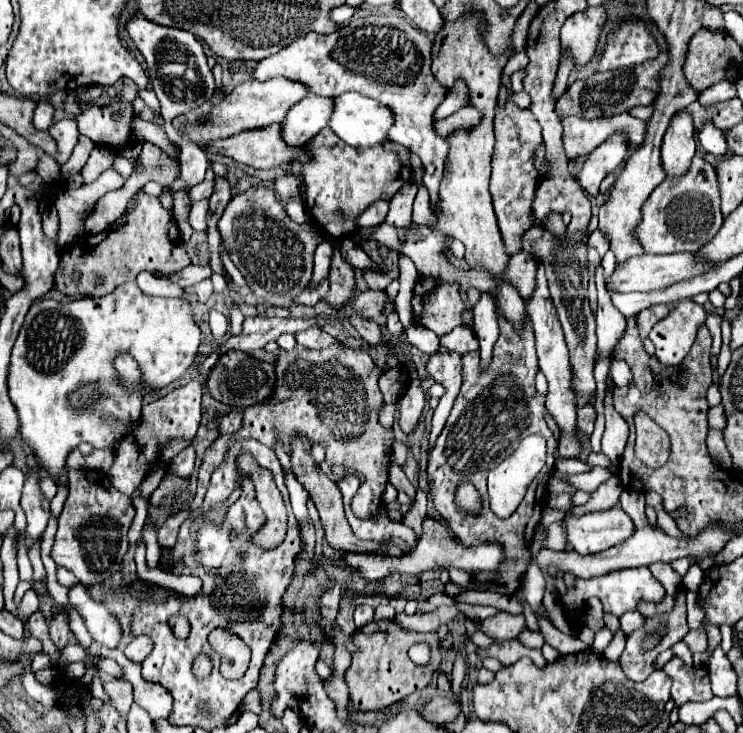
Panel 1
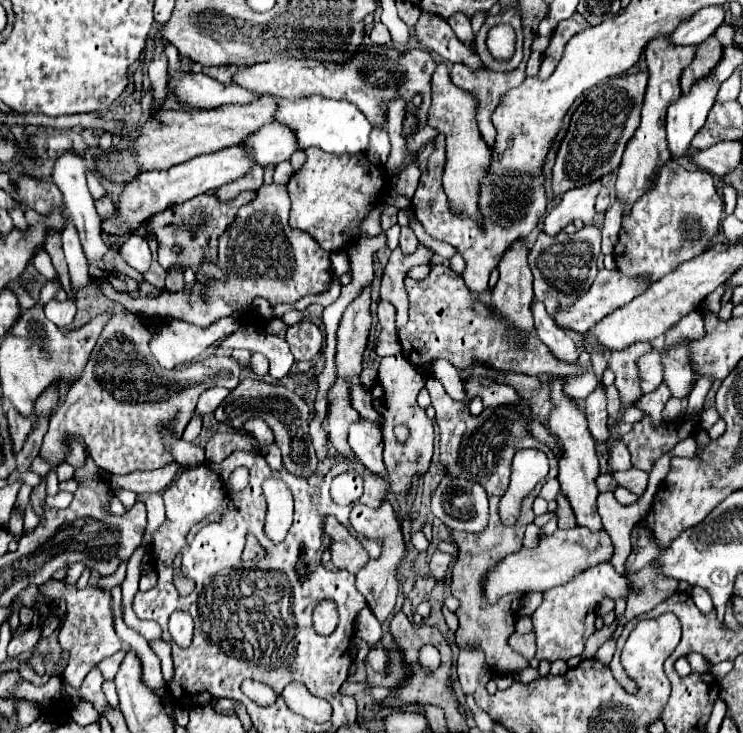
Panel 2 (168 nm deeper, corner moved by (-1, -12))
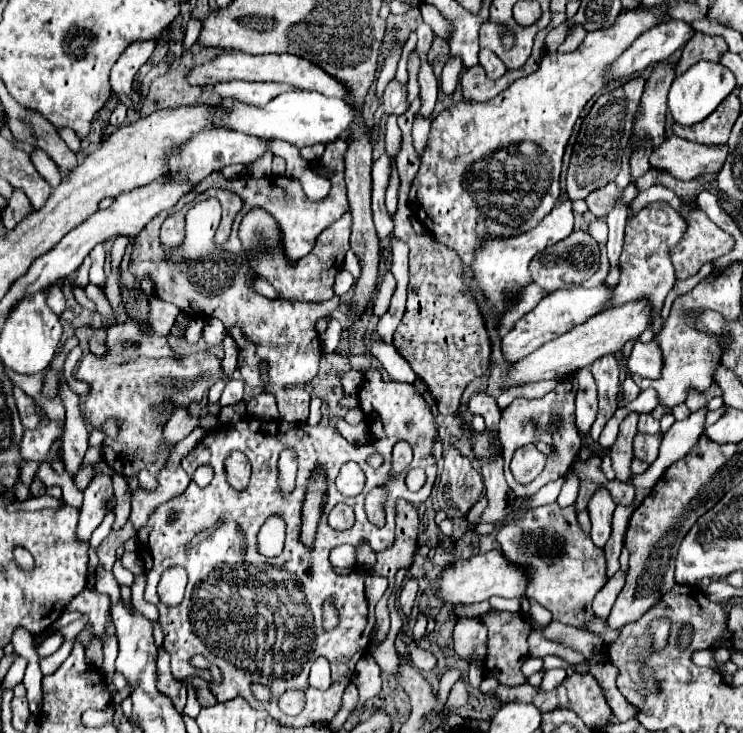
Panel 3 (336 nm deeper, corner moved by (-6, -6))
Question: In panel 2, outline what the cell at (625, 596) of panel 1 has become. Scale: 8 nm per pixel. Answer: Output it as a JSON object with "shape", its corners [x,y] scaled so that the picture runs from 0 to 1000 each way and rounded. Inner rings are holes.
{"shape":[[[809,767],[801,775],[790,775],[763,797],[734,808],[725,835],[720,835],[717,840],[717,854],[723,865],[720,898],[725,903],[736,900],[742,906],[747,900],[763,903],[766,898],[779,895],[786,887],[787,870],[798,862],[798,835],[814,813],[825,819],[830,819],[833,813],[847,813],[847,791],[841,786],[833,786],[820,767]]]}

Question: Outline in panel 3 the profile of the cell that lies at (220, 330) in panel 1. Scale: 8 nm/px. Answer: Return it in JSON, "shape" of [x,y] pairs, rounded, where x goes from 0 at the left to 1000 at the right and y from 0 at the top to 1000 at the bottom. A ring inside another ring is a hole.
{"shape":[[[307,518],[304,521],[304,529],[296,540],[296,554],[307,554],[307,551],[315,551],[315,548],[323,548],[326,546],[326,535],[328,535],[328,521],[326,518]]]}

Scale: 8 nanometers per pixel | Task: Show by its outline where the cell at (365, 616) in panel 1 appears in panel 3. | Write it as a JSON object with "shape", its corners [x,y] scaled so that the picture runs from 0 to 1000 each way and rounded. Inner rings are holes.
{"shape":[[[541,859],[537,861],[537,868],[545,877],[549,889],[552,889],[552,898],[555,898],[555,903],[557,903],[557,909],[563,914],[581,914],[587,909],[587,898],[584,898],[581,889],[573,889],[573,887],[560,884],[555,869],[546,866]]]}

